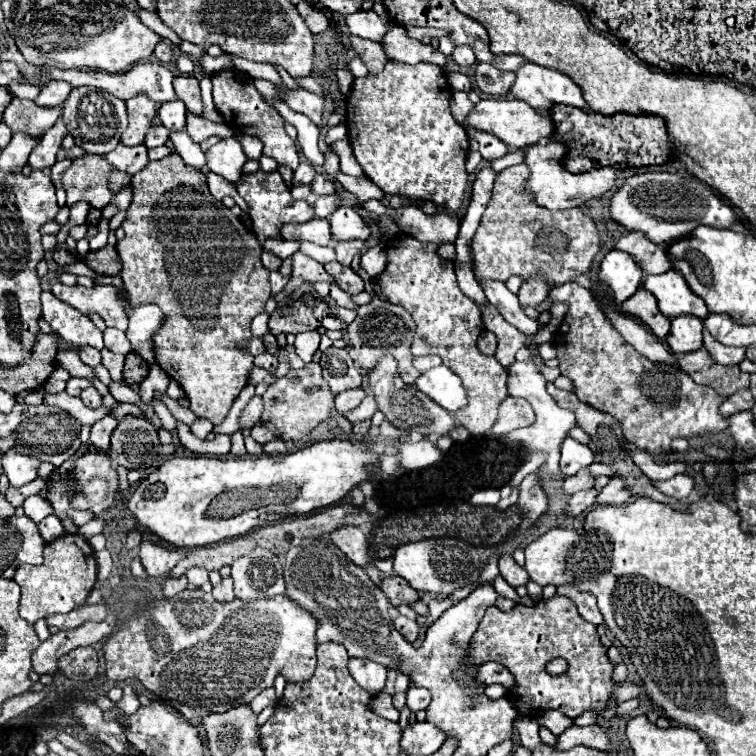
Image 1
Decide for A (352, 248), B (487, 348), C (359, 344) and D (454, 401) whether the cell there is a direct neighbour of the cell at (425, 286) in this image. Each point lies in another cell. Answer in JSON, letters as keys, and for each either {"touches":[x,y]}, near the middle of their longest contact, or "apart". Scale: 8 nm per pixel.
{"A":"apart","B":{"touches":[479,349]},"C":{"touches":[411,318]},"D":{"touches":[462,385]}}

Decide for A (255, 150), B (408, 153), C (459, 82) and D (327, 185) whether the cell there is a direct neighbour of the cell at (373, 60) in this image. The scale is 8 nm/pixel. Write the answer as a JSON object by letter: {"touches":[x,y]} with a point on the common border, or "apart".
{"A":"apart","B":{"touches":[381,71]},"C":"apart","D":"apart"}

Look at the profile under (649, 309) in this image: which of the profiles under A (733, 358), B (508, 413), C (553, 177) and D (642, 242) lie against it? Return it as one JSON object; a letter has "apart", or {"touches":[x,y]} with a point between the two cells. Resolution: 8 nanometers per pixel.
{"A":"apart","B":"apart","C":"apart","D":"apart"}

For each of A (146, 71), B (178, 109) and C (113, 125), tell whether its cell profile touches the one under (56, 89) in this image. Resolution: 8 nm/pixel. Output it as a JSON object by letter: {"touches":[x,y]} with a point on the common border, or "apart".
{"A":{"touches":[63,80]},"B":"apart","C":{"touches":[67,97]}}

